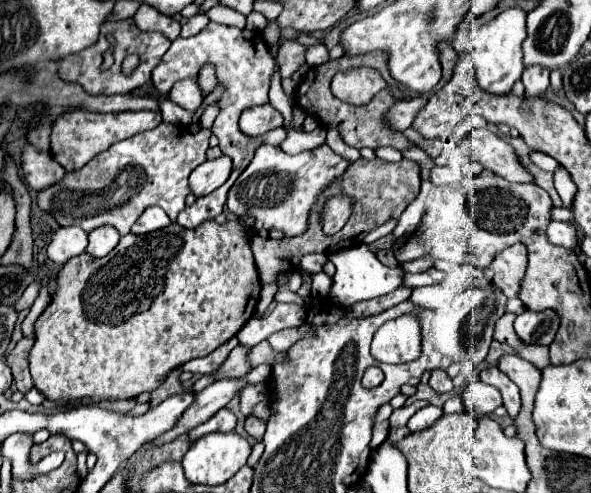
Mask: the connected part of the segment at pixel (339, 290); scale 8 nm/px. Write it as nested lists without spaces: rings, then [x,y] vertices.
[[[360,243],[356,247],[352,247],[352,249],[338,251],[338,253],[330,255],[330,261],[336,265],[336,273],[334,273],[334,285],[332,285],[330,293],[328,293],[328,299],[332,299],[332,303],[340,303],[340,307],[350,307],[350,305],[358,303],[358,301],[388,295],[388,293],[396,291],[398,287],[402,287],[402,283],[404,283],[402,267],[382,265],[376,259],[376,255],[368,249],[366,243]]]

